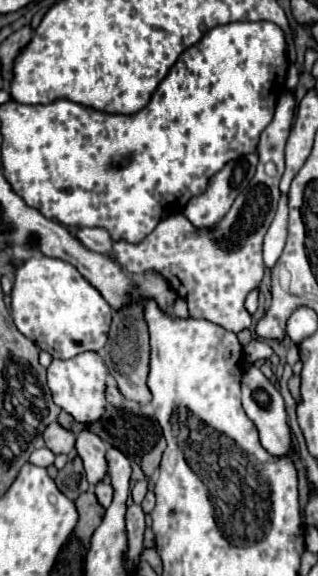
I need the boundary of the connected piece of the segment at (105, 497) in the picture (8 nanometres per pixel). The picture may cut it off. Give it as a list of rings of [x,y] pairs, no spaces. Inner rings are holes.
[[[103,479],[103,481],[99,481],[99,483],[95,485],[95,495],[97,495],[97,499],[99,499],[99,503],[101,503],[103,507],[109,507],[109,505],[111,505],[113,487],[111,487],[109,479]]]

